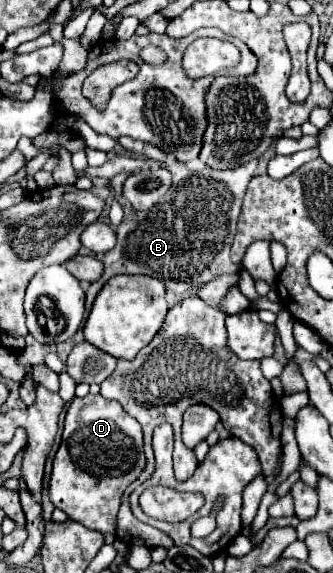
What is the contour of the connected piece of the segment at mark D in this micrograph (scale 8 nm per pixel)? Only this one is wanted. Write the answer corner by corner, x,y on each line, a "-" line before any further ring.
102,394
74,398
66,412
64,434
48,484
48,496
54,508
64,510
70,520
80,522
90,530
116,534
120,498
146,464
142,446
142,428
118,402
106,400

